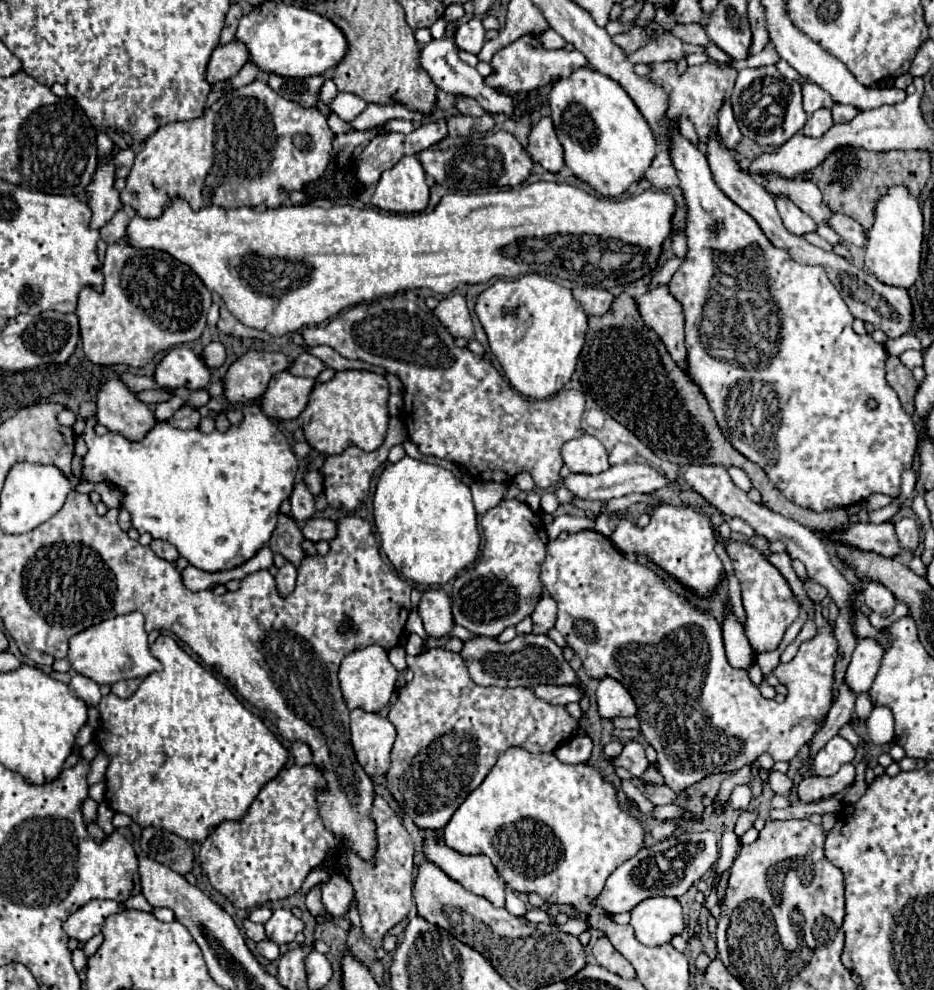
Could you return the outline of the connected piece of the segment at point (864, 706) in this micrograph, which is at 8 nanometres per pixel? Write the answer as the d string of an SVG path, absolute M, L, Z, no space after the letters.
M869 694L859 696L859 698L857 698L857 702L855 702L857 718L859 718L859 720L867 720L867 716L871 714L871 710L873 710L873 704L871 704L871 700L869 700Z

